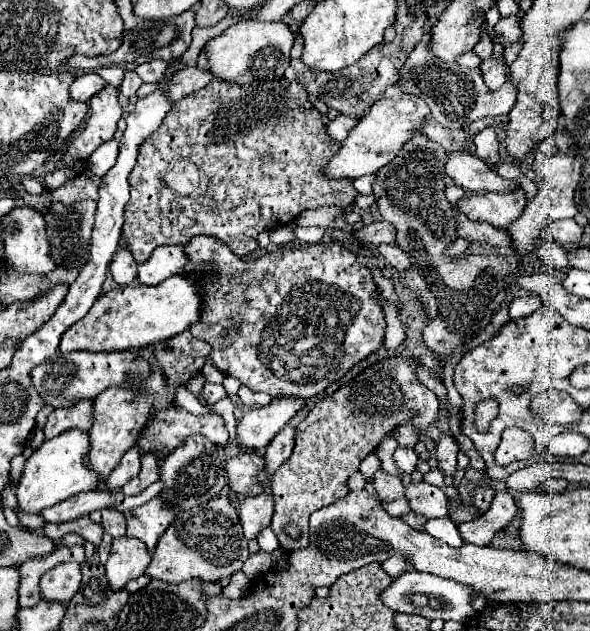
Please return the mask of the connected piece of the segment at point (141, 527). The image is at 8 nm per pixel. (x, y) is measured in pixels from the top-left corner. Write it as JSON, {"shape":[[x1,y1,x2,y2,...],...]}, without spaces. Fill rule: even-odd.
{"shape":[[159,496,149,500,147,504,125,512,125,520,127,520,127,538,137,538,141,540,147,550,151,552,159,540,159,536,167,530,167,526,173,520,173,510,169,510,167,506,161,506]]}

